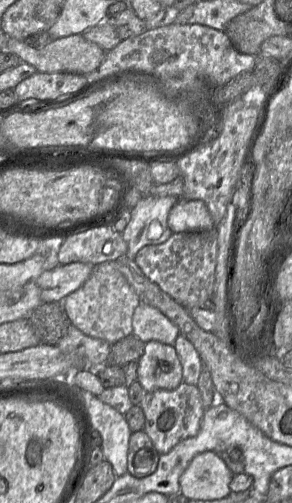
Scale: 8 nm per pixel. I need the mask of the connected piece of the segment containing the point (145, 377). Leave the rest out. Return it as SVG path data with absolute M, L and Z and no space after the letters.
M154 340L145 343L144 353L138 360L137 380L145 392L175 389L183 382L175 348Z

